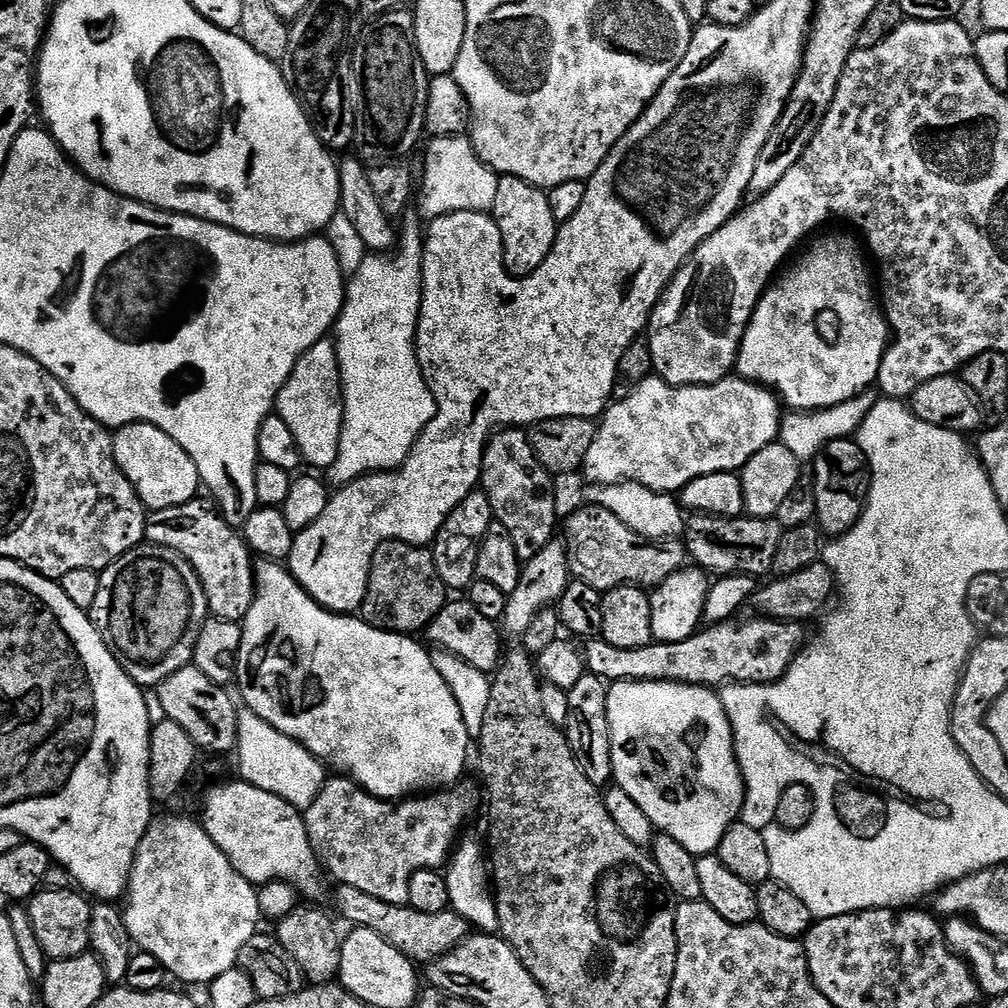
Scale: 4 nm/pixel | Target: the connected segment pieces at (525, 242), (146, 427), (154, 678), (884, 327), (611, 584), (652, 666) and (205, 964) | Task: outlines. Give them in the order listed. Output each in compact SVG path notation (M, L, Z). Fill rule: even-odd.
M500 176L497 193L490 215L500 232L500 247L504 250L504 266L511 275L519 278L538 270L550 254L556 241L558 222L550 214L550 202L545 189L527 184L522 178Z
M125 424L115 433L112 453L116 455L116 467L134 486L145 509L182 506L197 499L196 491L201 491L198 466L194 466L190 454L186 454L170 434L152 424Z
M145 542L140 547L122 554L122 558L114 561L109 568L103 569L99 577L98 594L90 609L92 623L131 680L141 686L158 686L170 674L193 663L196 639L210 613L202 582L190 562L186 562L186 558L182 558L174 550L162 547L161 544Z
M821 235L819 238L816 238L821 238L821 240L813 239L811 243L795 257L795 260L797 259L796 265L794 265L788 273L785 271L783 275L765 291L764 295L760 297L760 302L756 305L752 320L744 332L744 337L740 343L740 352L736 355L736 363L734 365L739 379L750 380L762 388L771 390L787 407L789 404L789 409L802 412L814 412L817 409L838 406L839 403L844 403L847 400L859 396L860 393L869 391L869 389L876 384L876 375L880 369L880 363L890 343L888 321L884 319L881 309L878 307L878 300L874 295L873 277L872 280L868 277L868 268L870 272L869 261L867 259L864 261L863 258L856 253L856 244L854 241L843 240L840 236L823 236L824 235Z
M589 503L583 507L570 513L568 521L562 524L562 543L568 550L568 570L577 581L601 594L623 584L653 590L685 567L686 549L679 539L647 540L627 528L610 514L610 510Z
M751 614L745 620L741 618L733 618L730 620L721 620L708 626L708 629L697 631L695 635L686 638L685 641L670 642L669 644L661 644L653 642L642 646L641 648L619 648L618 646L610 646L610 642L606 642L602 638L585 639L582 644L582 655L584 658L584 667L587 675L597 676L599 680L605 682L615 682L618 680L669 680L670 682L678 682L679 684L702 684L705 686L724 686L729 682L734 684L773 684L776 680L781 680L786 674L786 670L794 662L794 658L800 653L800 649L806 643L806 635L804 636L805 625L800 622L785 622L783 620L769 620L768 617L759 614Z
M168 816L165 820L153 819L138 846L136 857L132 863L132 872L128 876L128 891L126 893L128 905L123 906L122 915L125 928L131 936L131 942L139 951L149 952L151 956L158 958L158 962L162 962L162 966L168 969L171 977L175 979L177 977L188 984L204 984L206 986L222 974L237 967L242 946L246 946L246 942L250 942L250 938L257 935L256 923L261 923L262 917L256 893L257 889L253 884L246 878L242 878L242 874L238 874L238 870L234 870L234 866L228 861L226 854L222 854L222 850L218 850L218 846L214 846L214 842L208 837L203 826L197 821L195 824L192 820L183 820L180 816Z

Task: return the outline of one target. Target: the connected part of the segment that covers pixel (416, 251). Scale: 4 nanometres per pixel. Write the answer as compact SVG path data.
M412 210L403 215L402 221L398 232L396 251L393 254L369 253L360 264L360 268L349 277L345 285L343 310L340 311L340 316L334 325L335 333L338 334L335 346L339 358L341 388L344 389L344 416L342 434L339 436L338 455L325 471L324 478L329 485L336 488L344 487L352 480L368 475L369 472L393 471L399 468L405 458L409 456L409 452L422 430L436 417L436 399L420 372L420 363L416 354L417 322L420 320L421 308L421 264L424 261L424 228L422 224L420 226L420 222Z

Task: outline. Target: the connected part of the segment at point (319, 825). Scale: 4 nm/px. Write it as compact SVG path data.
M325 779L321 783L318 798L314 798L312 805L302 812L308 837L312 839L312 847L321 865L327 871L329 868L333 878L340 884L354 886L354 890L362 890L362 894L370 894L382 902L407 905L410 878L427 868L440 870L447 865L458 844L456 835L476 812L475 790L465 782L460 782L431 794L393 802L370 795L355 780L336 779L340 780Z

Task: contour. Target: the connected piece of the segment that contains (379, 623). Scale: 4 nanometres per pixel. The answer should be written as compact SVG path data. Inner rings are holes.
M388 540L376 548L370 566L368 593L359 615L370 626L387 632L420 634L446 603L446 589L431 551L419 544Z

